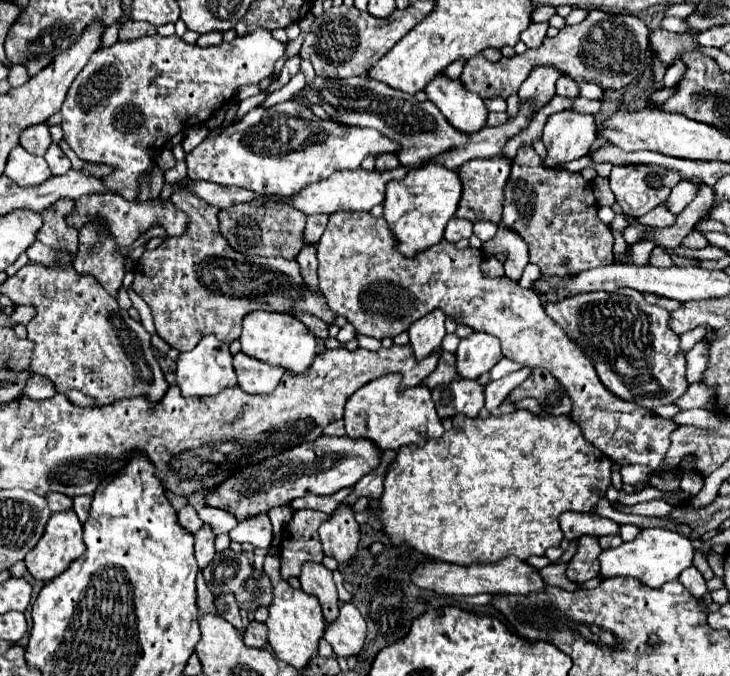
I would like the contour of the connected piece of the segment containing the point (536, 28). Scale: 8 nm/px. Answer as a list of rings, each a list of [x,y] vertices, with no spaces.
[[[533,23],[529,25],[523,33],[521,33],[521,41],[527,45],[527,47],[539,47],[545,39],[545,31],[547,31],[549,23]]]

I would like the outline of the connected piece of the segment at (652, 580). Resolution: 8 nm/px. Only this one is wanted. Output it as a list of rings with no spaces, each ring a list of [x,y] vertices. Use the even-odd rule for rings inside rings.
[[[643,529],[635,541],[623,543],[617,549],[605,549],[599,555],[599,563],[601,563],[601,575],[605,579],[615,575],[629,575],[641,579],[649,587],[661,587],[665,581],[677,579],[683,569],[691,567],[693,555],[695,549],[691,539],[667,529]]]

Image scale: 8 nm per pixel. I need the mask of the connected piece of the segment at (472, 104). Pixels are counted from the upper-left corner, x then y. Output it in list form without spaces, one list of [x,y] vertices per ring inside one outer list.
[[[441,71],[441,75],[435,75],[427,83],[425,93],[427,99],[435,103],[459,131],[475,133],[485,127],[487,107],[477,93],[469,91],[461,83],[461,79],[451,79],[445,71]]]

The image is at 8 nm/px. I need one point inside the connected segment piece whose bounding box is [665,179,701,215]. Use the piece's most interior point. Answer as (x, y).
(684, 192)

